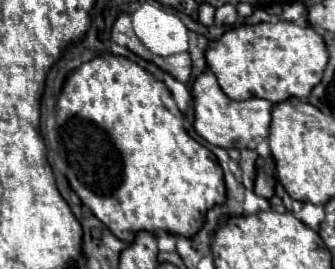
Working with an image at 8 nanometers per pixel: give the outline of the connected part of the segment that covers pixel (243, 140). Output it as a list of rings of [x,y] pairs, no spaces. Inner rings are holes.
[[[209,70],[195,78],[191,92],[195,100],[195,122],[193,122],[195,132],[203,136],[209,144],[221,146],[221,148],[253,150],[261,140],[267,138],[269,122],[271,122],[271,106],[273,106],[269,100],[249,98],[249,100],[235,102],[225,96],[225,92],[217,84],[217,78]]]

